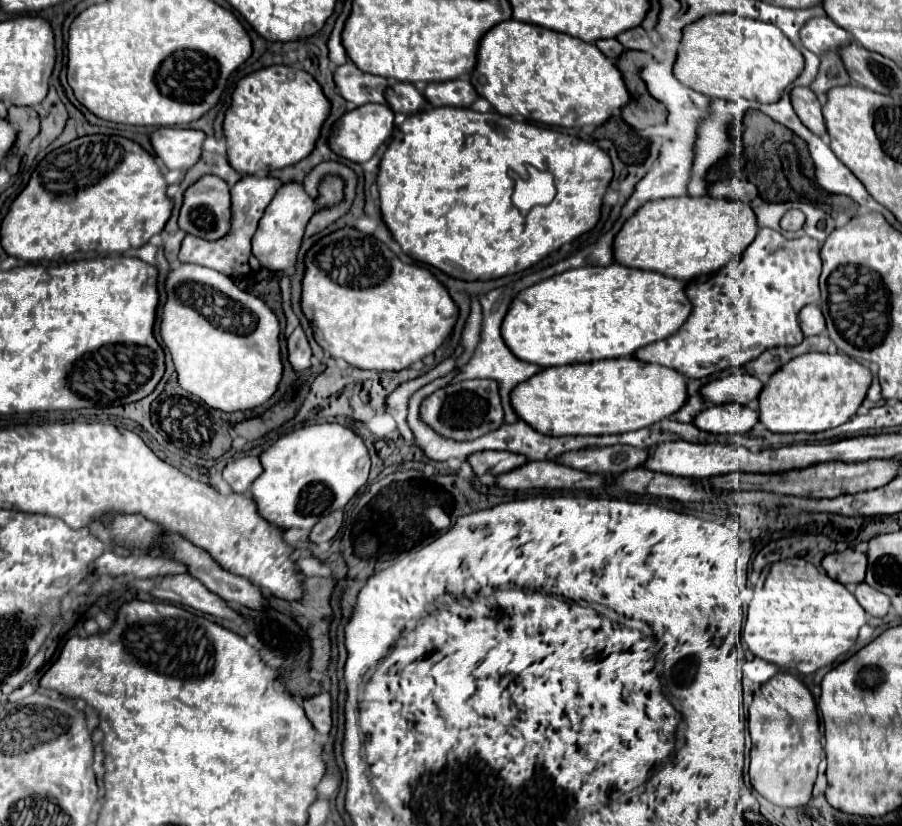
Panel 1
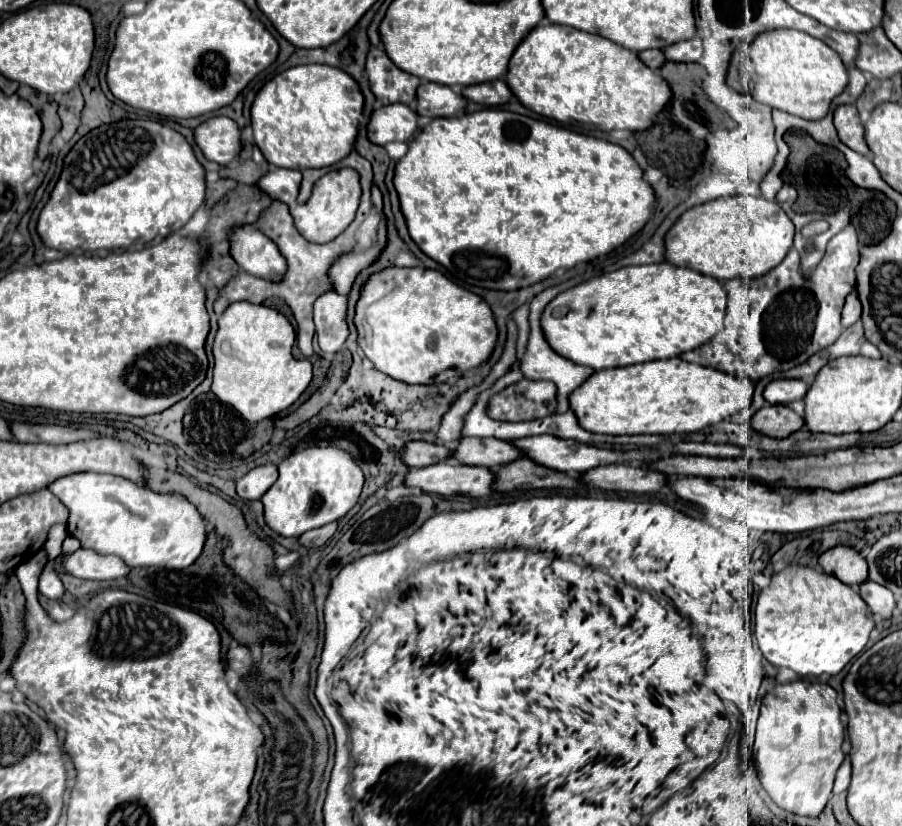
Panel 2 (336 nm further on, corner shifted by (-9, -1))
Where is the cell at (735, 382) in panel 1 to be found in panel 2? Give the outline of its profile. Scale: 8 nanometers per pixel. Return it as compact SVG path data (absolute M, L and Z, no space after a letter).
M777 378L765 386L763 398L767 404L789 404L793 400L803 400L805 392L807 392L807 386L803 380Z

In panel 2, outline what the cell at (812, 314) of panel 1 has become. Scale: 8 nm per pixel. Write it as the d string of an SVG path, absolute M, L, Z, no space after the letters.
M851 292L845 300L845 306L843 306L843 312L841 312L841 324L847 328L851 324L855 324L859 320L859 314L861 314L861 306L859 306L859 300L857 300L857 294Z

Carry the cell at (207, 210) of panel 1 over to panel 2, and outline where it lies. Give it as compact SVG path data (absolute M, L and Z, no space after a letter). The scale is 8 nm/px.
M235 226L229 234L231 258L249 274L279 280L285 274L285 258L257 226Z

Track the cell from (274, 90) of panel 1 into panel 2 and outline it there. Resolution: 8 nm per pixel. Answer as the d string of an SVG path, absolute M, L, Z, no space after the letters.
M323 64L289 68L269 80L251 106L253 142L265 160L279 168L325 168L353 150L363 94L349 74Z

